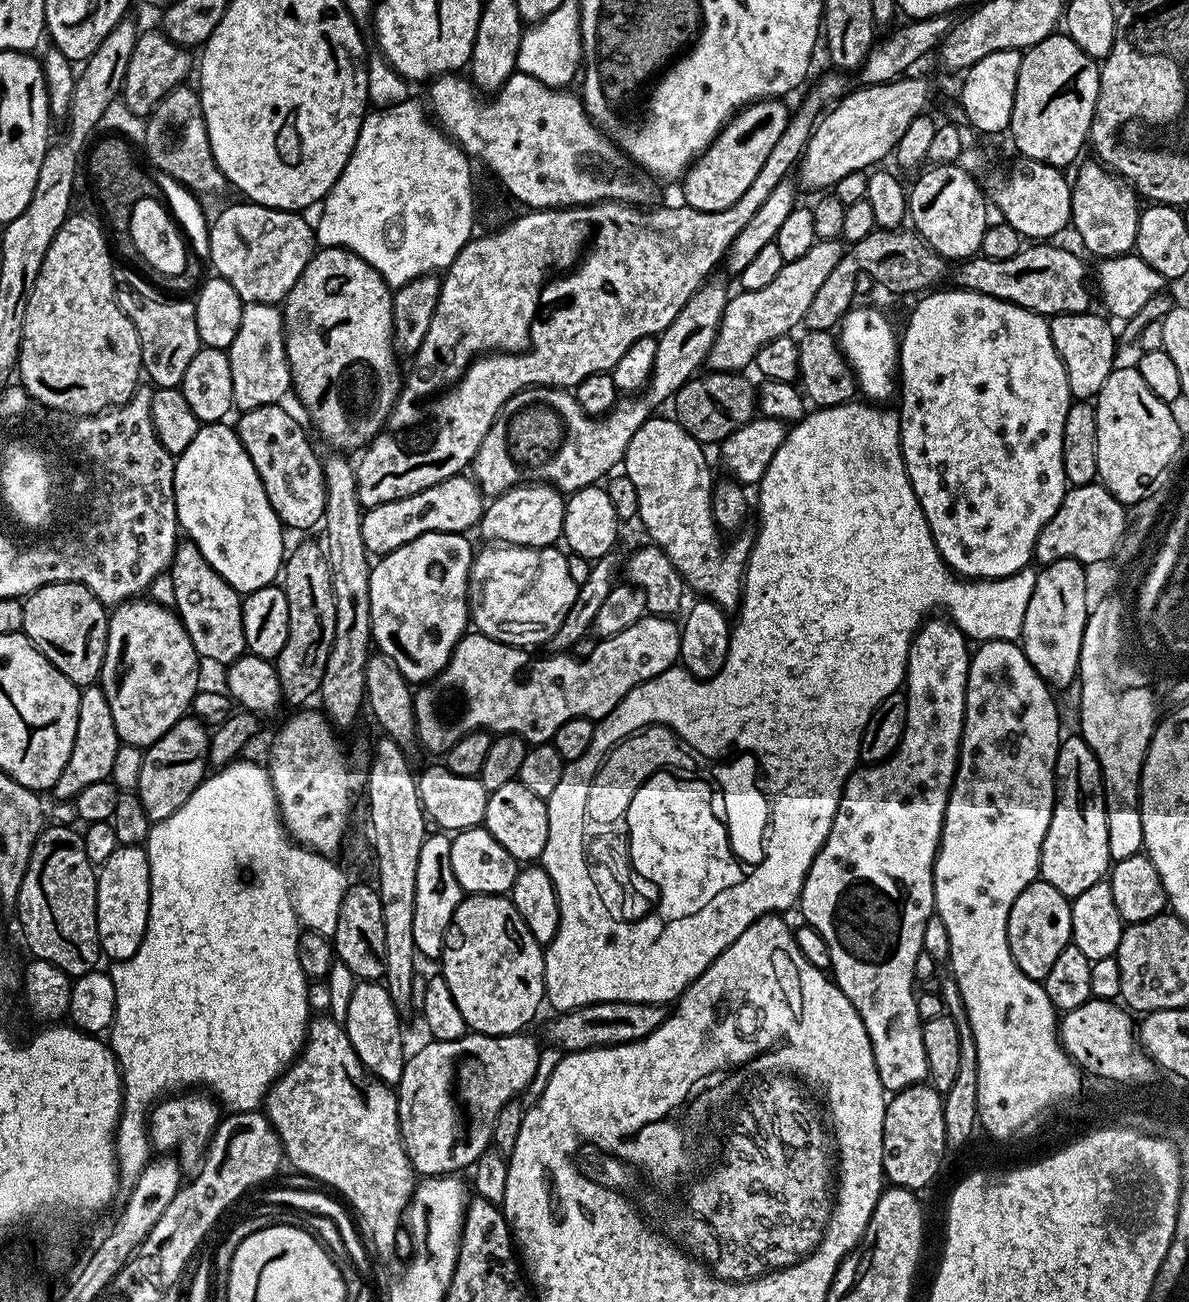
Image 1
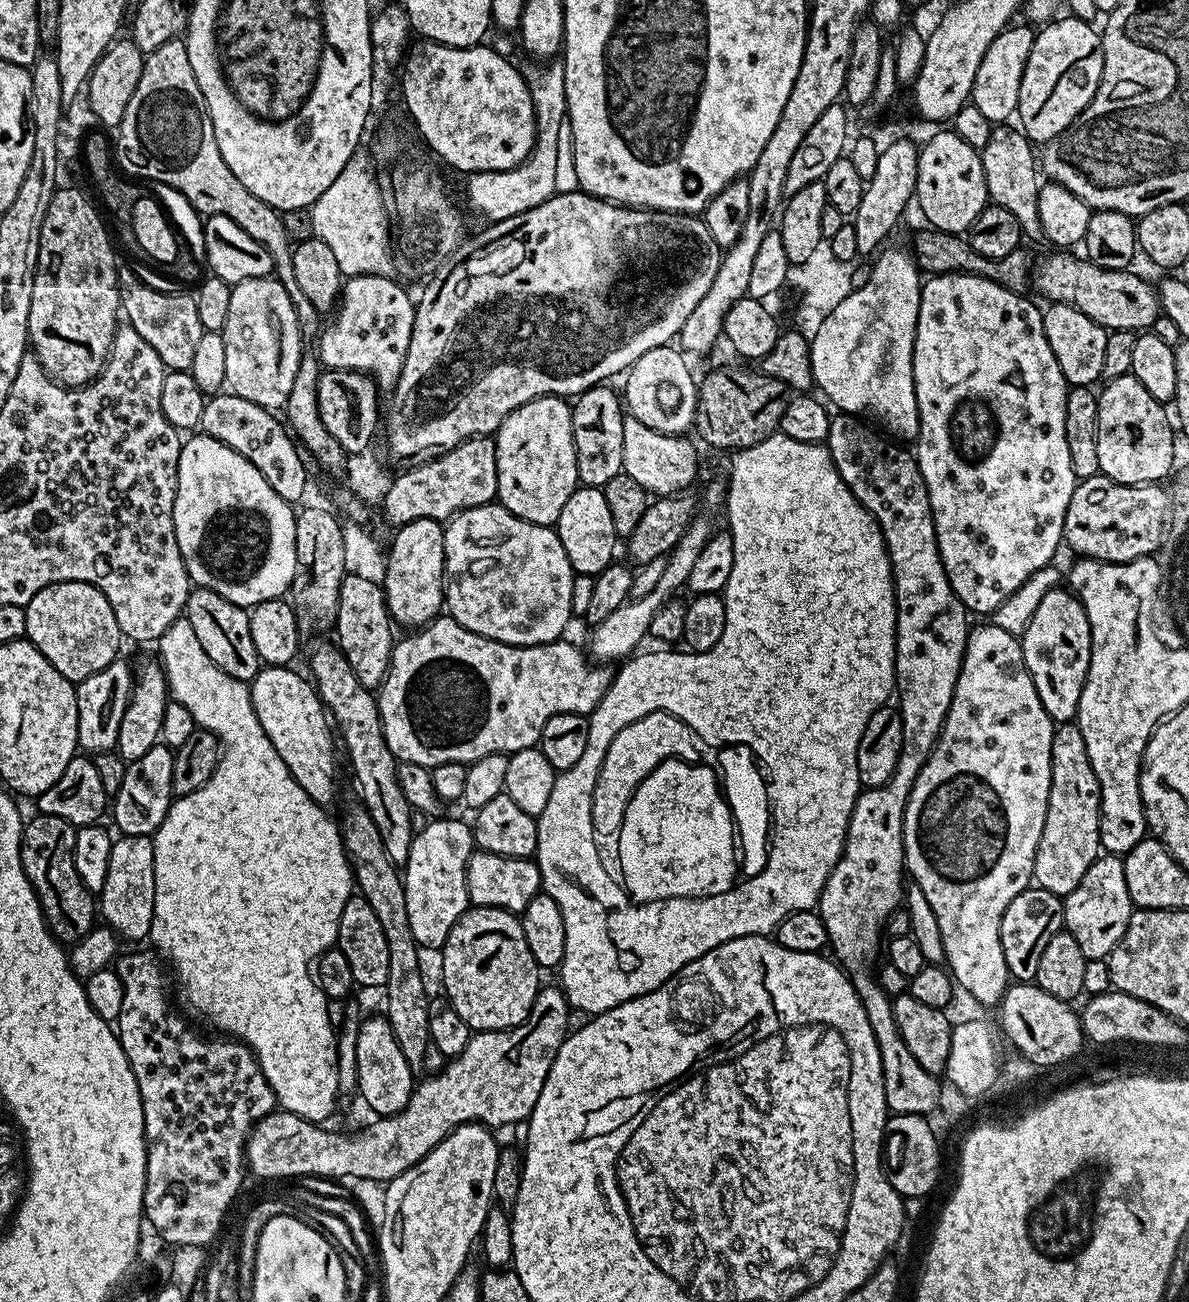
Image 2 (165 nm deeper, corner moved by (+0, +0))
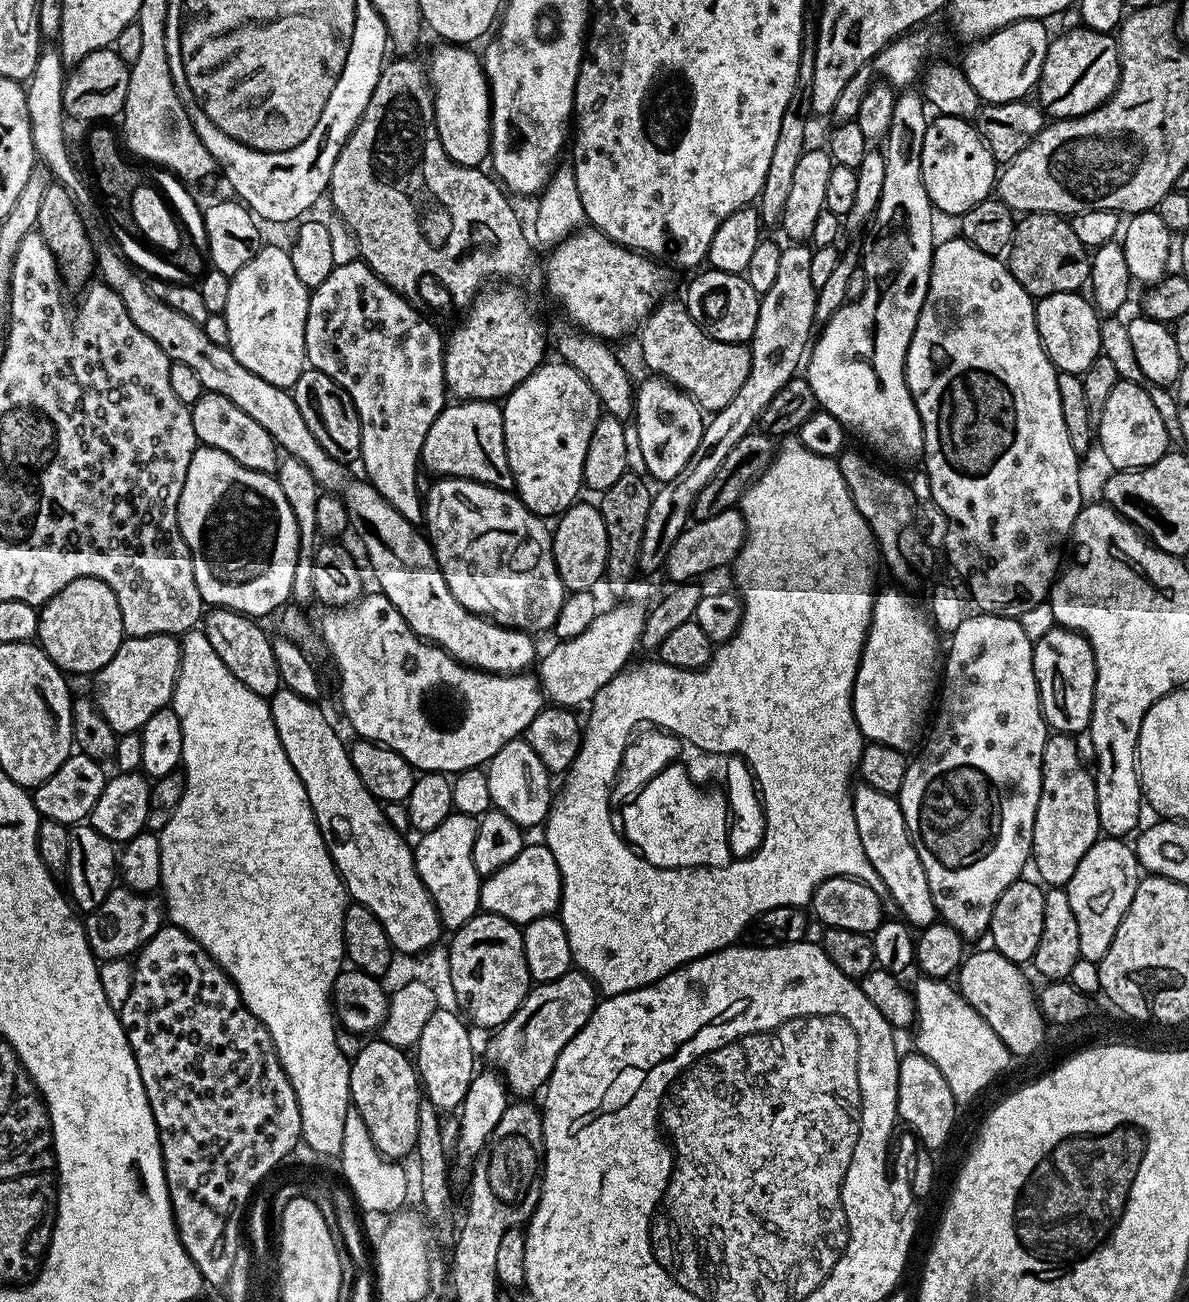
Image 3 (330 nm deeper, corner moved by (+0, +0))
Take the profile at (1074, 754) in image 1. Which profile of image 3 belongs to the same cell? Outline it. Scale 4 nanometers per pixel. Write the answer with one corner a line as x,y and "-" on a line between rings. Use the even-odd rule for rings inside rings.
1052,734
1042,750
1042,790
1034,818
1030,864
1033,869
1036,867
1035,875
1048,886
1068,885
1086,850
1102,836
1096,782
1089,765
1087,768
1080,757
1079,746
1072,740
1075,739
1068,734

